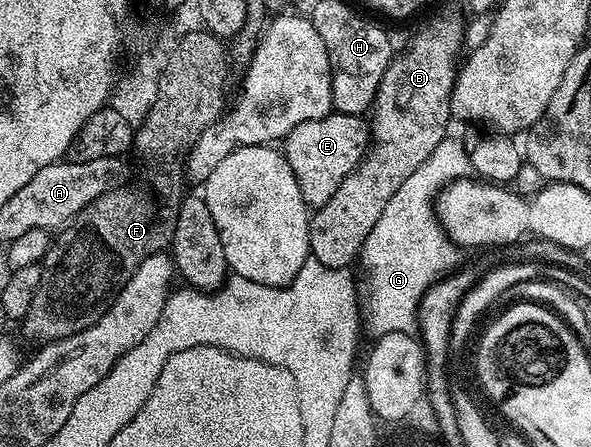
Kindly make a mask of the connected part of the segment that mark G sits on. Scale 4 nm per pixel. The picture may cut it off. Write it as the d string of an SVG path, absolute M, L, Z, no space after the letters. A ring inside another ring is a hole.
M447 135L440 147L436 147L436 151L432 151L432 155L428 155L428 159L420 163L420 167L416 167L416 171L412 171L408 179L404 179L404 184L397 189L396 195L388 199L388 207L384 207L380 219L376 219L376 227L372 227L368 239L362 244L360 254L360 265L366 268L366 285L370 288L364 293L364 321L365 324L366 321L370 324L374 335L382 337L389 332L417 334L420 299L430 285L459 268L459 246L447 237L446 230L442 228L442 222L435 212L435 202L439 191L445 185L469 178L471 173L465 144L461 140L458 142L454 135Z

